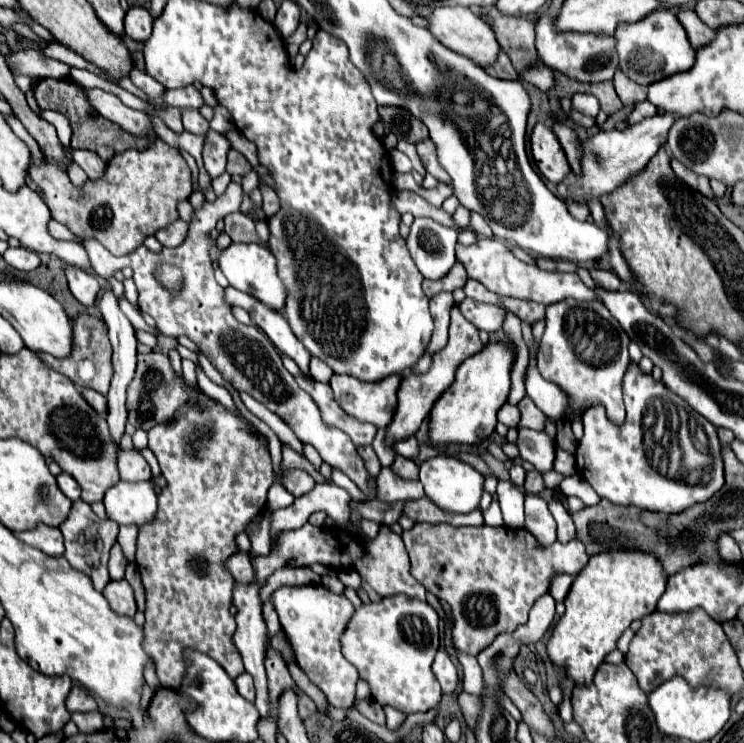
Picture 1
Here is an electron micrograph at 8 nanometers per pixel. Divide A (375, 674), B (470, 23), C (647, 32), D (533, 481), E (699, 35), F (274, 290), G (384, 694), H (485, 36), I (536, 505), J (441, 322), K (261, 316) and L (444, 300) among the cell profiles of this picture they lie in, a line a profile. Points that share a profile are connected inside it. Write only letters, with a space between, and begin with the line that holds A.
A G
B H
C
D
E
F
I
J L
K

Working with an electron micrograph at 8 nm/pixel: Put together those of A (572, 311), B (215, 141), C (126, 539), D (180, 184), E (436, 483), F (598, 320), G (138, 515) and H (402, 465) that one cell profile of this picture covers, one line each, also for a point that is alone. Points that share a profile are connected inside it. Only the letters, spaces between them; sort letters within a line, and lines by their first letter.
A F
B
C
D
E
G
H

